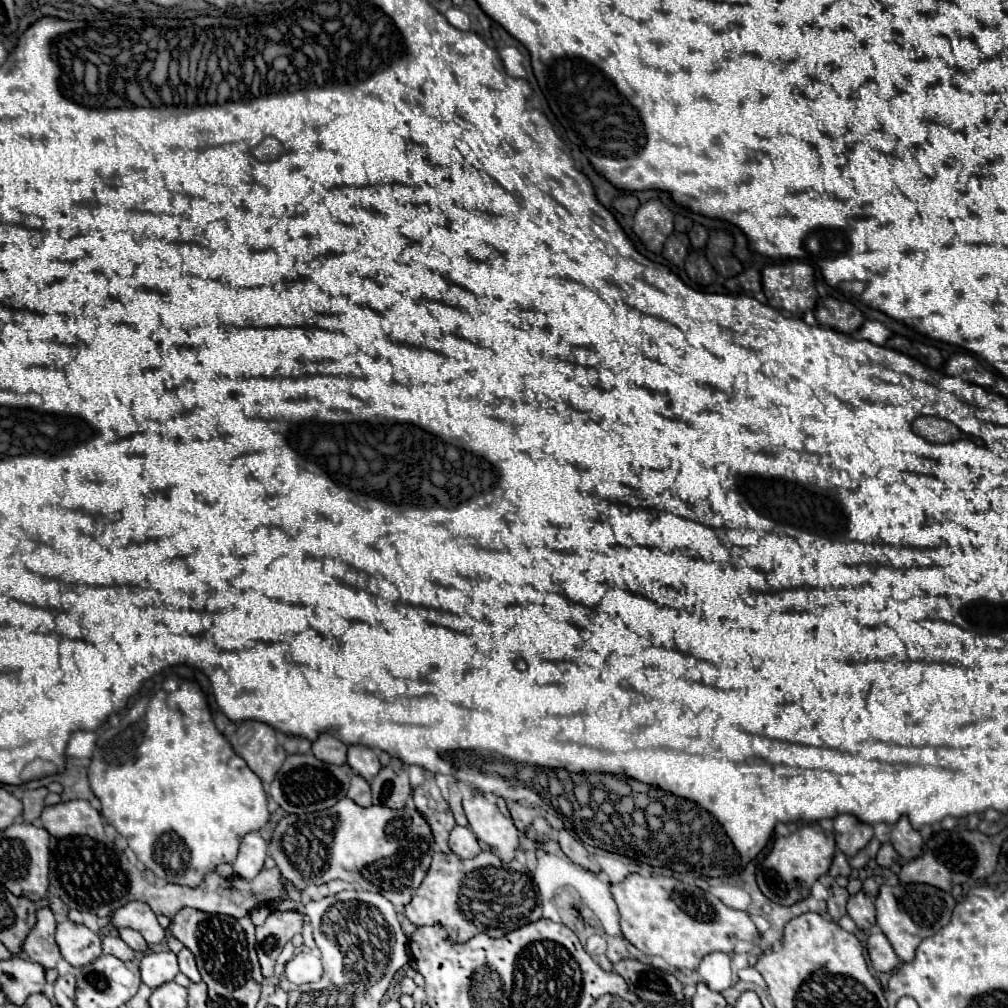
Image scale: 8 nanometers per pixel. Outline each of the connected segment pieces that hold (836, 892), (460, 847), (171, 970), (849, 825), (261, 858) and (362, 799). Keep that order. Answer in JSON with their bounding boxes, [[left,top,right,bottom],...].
[[827,884,849,922],[449,826,481,858],[139,950,179,990],[833,814,873,858],[233,832,267,880],[347,774,371,808]]

